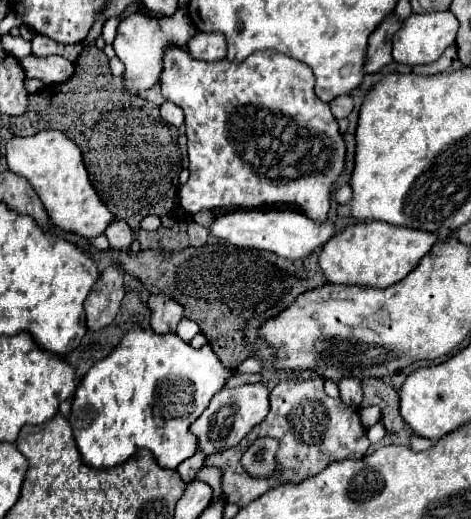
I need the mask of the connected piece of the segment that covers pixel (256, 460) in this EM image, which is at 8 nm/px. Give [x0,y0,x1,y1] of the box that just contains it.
[243,439,275,477]

